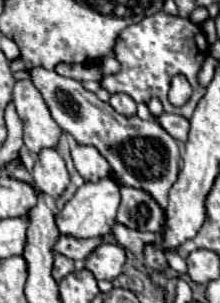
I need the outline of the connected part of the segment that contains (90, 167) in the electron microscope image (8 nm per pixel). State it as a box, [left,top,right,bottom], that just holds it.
[72,147,110,181]

